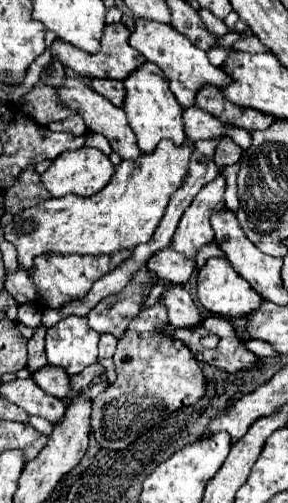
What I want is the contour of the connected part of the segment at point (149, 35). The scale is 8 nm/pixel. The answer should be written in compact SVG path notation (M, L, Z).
M138 21L132 35L130 35L130 45L140 51L148 61L152 61L154 65L158 65L164 75L170 81L170 91L174 93L174 97L178 99L178 103L188 109L194 105L196 93L206 87L206 85L214 85L218 89L224 89L232 83L232 77L224 73L224 69L214 67L208 63L208 57L204 51L198 51L184 35L180 35L174 27L170 25L162 25L156 21Z

